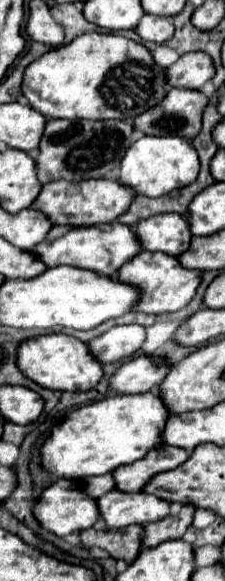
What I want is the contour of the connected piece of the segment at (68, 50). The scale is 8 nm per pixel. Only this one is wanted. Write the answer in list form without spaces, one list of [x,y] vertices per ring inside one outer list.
[[[81,34],[73,42],[63,44],[59,48],[53,48],[39,56],[35,62],[31,62],[25,68],[21,92],[27,98],[29,106],[37,112],[41,112],[47,120],[51,118],[65,118],[65,120],[133,120],[137,114],[143,114],[143,110],[153,108],[167,92],[165,86],[165,70],[153,64],[153,58],[149,50],[129,38],[117,36],[117,34]]]

